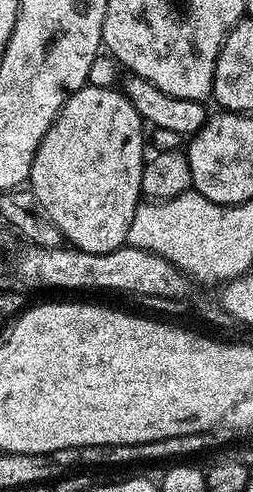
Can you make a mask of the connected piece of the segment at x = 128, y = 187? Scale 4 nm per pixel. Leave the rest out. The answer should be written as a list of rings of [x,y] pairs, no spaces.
[[[86,84],[63,104],[59,116],[51,124],[47,136],[35,152],[27,183],[41,211],[59,228],[62,239],[72,249],[83,252],[111,252],[129,241],[131,220],[143,201],[141,181],[147,157],[146,123],[142,122],[135,104],[120,90],[109,86]]]

